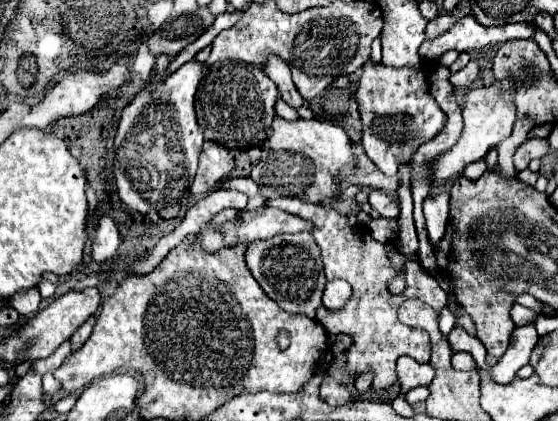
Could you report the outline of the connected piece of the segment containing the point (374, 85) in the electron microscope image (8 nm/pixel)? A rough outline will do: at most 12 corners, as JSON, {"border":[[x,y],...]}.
{"border":[[371,60],[355,92],[365,154],[387,176],[447,122],[437,62]]}

